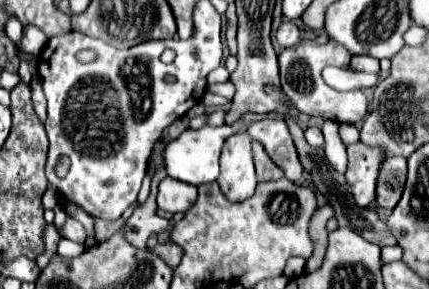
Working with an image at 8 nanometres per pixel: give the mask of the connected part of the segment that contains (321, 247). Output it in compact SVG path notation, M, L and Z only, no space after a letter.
M326 202L322 207L318 207L316 213L312 215L312 221L310 221L310 229L308 231L310 231L310 237L312 237L312 243L314 243L314 251L312 251L312 257L306 263L308 273L314 271L316 267L320 267L320 263L324 259L324 253L326 253L326 247L328 247L326 224L333 216L334 210L329 202Z

